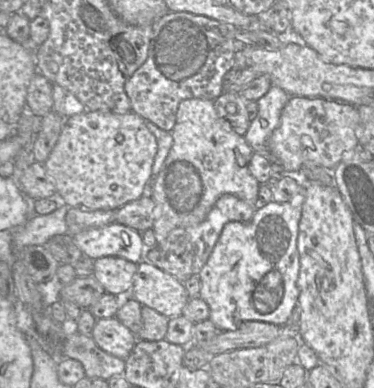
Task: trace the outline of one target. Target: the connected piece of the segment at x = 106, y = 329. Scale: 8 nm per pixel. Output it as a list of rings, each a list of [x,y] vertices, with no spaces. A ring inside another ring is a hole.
[[[116,317],[98,319],[90,335],[100,349],[122,359],[128,357],[139,341]]]

